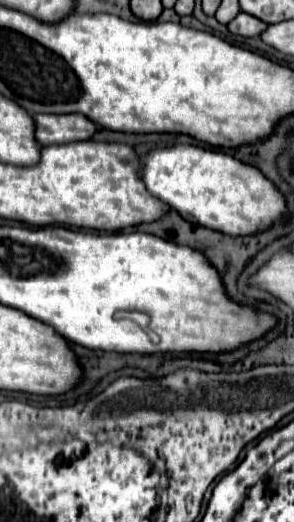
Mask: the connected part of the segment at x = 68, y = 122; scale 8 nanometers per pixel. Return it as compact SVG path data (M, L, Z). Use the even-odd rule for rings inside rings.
M36 113L34 119L34 137L40 145L52 143L70 143L90 139L96 131L96 125L84 115L56 115L56 113Z

